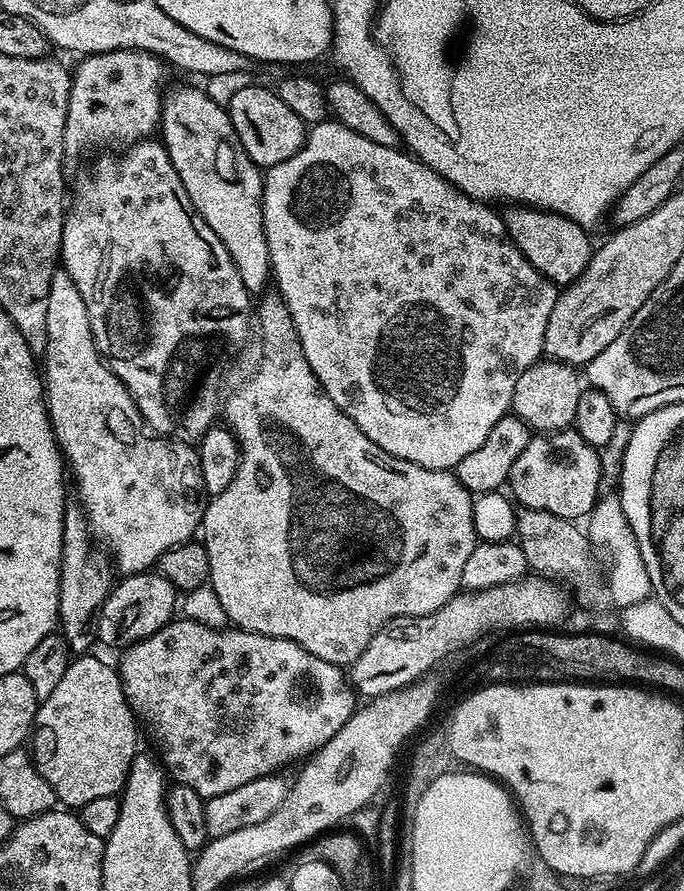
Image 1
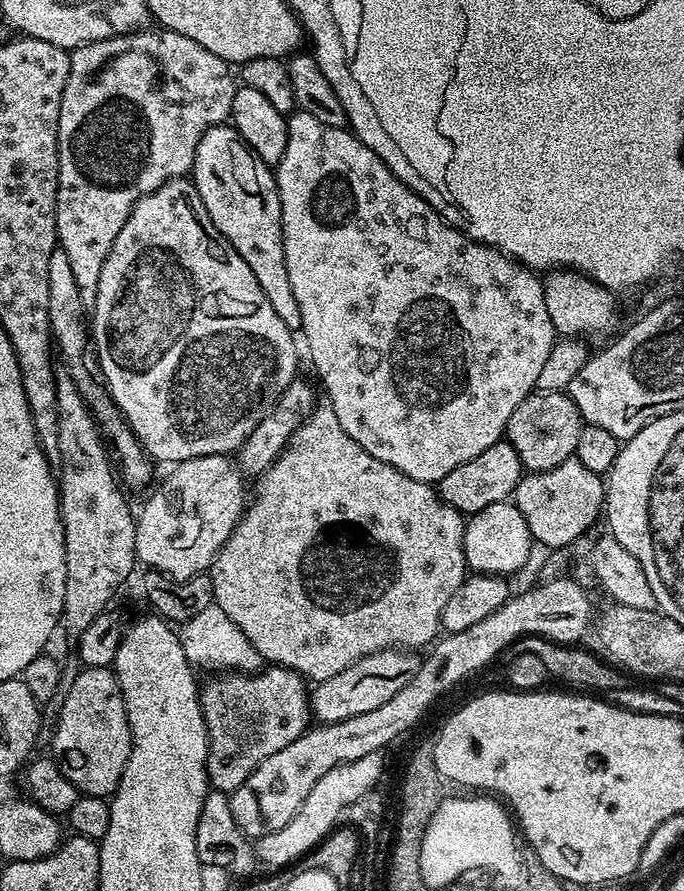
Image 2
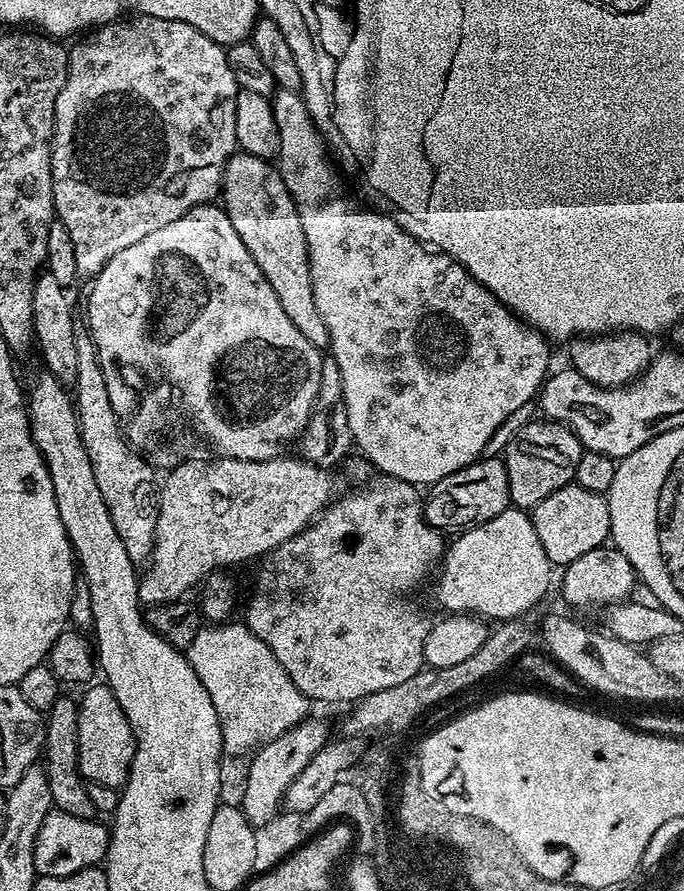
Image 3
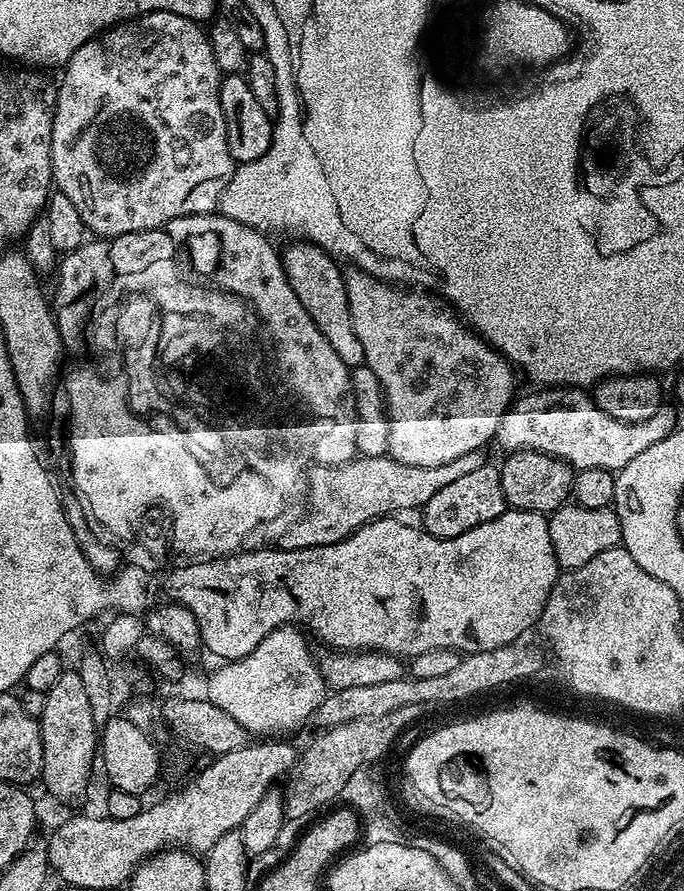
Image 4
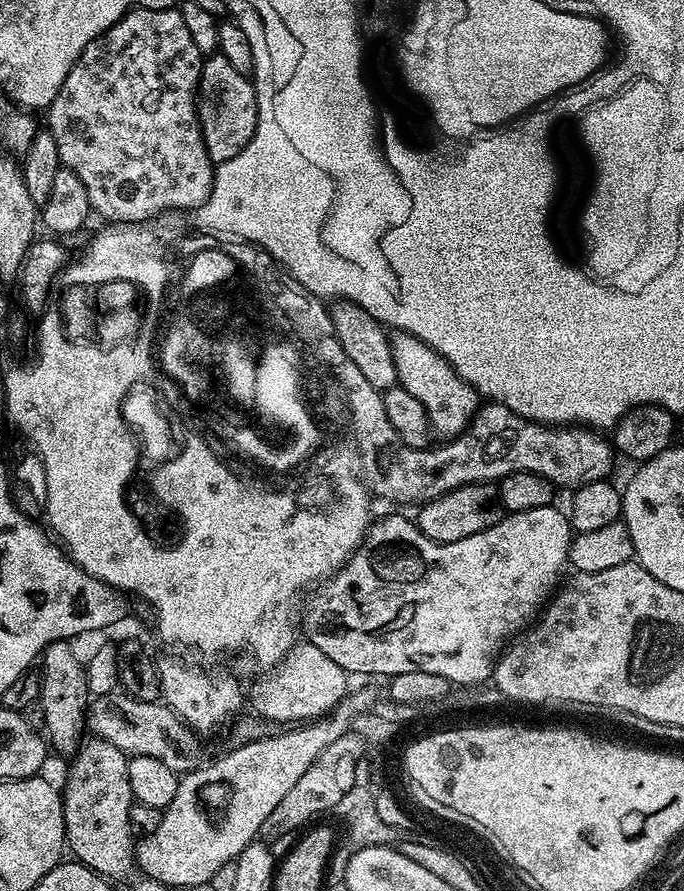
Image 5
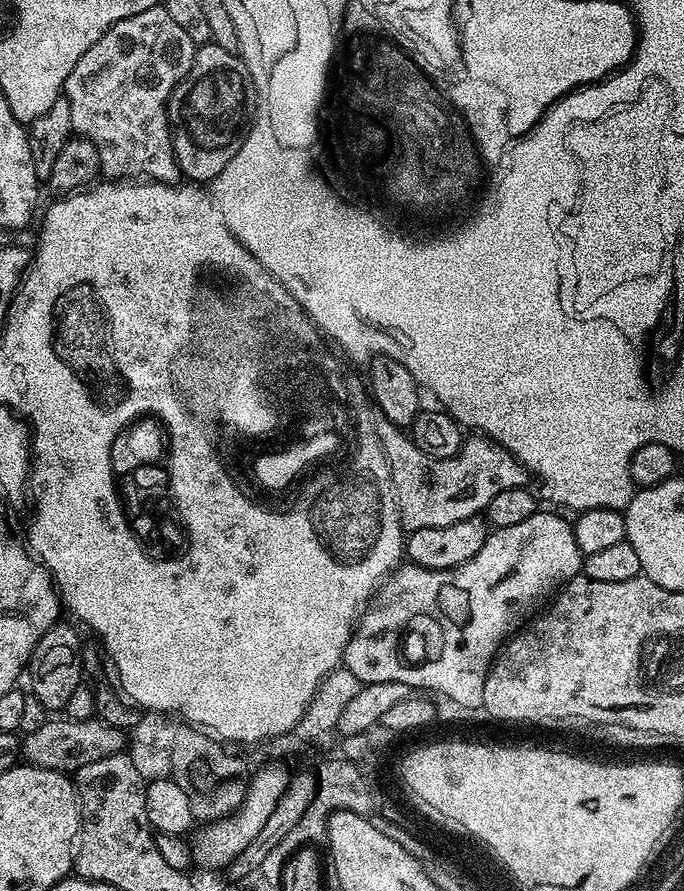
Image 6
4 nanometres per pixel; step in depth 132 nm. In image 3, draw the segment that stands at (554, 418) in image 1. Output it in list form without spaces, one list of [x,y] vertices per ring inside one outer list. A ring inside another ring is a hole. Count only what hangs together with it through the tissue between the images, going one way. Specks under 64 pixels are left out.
[[[535,418],[522,426],[502,455],[510,482],[511,503],[521,510],[531,510],[542,502],[542,498],[550,498],[554,490],[562,490],[562,486],[573,483],[578,462],[585,451],[579,438],[566,425],[555,420]]]

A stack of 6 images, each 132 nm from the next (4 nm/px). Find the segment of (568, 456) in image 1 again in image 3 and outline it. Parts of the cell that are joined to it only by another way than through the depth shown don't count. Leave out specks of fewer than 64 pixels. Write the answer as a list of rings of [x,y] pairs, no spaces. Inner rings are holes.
[[[575,482],[554,490],[550,498],[542,498],[530,515],[534,530],[538,530],[538,542],[542,542],[542,550],[546,550],[546,558],[554,566],[566,566],[590,550],[605,547],[612,535],[607,499],[599,492],[582,490]]]

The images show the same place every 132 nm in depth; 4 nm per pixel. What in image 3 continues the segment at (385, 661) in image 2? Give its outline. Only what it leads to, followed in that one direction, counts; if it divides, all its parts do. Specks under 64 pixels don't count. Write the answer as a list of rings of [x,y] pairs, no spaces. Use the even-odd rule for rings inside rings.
[[[309,718],[288,730],[286,734],[256,749],[254,755],[247,761],[248,777],[244,780],[244,801],[242,801],[246,818],[252,825],[270,823],[275,819],[281,811],[290,782],[294,782],[294,778],[298,778],[302,770],[310,766],[310,758],[314,758],[314,754],[318,754],[318,750],[322,750],[329,740],[327,726],[320,720]]]

